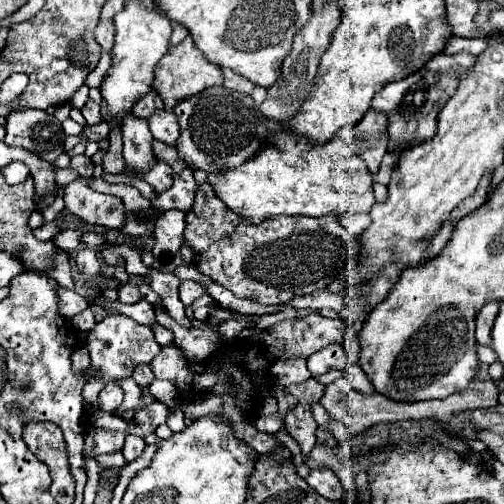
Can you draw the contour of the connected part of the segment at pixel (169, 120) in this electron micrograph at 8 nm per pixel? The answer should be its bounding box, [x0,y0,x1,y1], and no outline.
[149,109,179,145]

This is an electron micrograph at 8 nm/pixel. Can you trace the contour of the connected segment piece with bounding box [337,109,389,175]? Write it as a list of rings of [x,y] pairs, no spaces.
[[[369,109],[357,125],[343,127],[337,135],[367,163],[373,175],[379,171],[379,163],[389,147],[387,117]]]

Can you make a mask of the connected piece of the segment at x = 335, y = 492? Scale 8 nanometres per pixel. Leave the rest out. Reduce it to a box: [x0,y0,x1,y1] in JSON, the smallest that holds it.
[307,467,343,499]

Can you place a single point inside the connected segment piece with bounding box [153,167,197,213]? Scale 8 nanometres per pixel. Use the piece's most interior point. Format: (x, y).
(180, 196)

